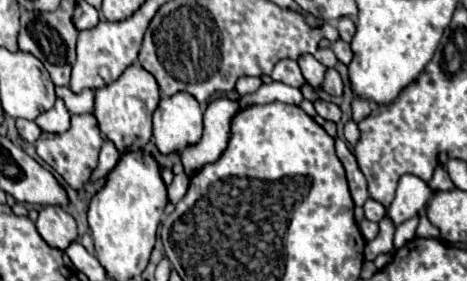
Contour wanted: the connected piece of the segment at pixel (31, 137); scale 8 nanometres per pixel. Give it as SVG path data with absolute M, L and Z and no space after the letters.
M24 118L16 120L16 128L18 128L18 134L30 144L34 144L38 140L38 136L42 134L42 130L36 126L36 122L30 122L30 120L24 120Z

